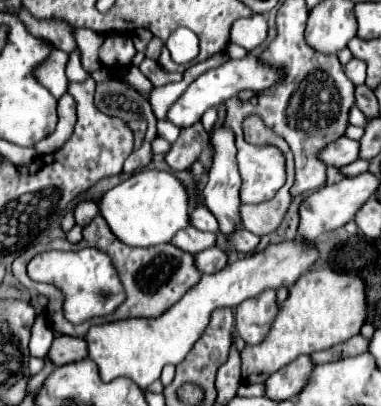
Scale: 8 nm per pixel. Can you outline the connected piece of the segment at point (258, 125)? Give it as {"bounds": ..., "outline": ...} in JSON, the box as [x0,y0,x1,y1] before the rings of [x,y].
{"bounds":[244,115,294,159],"outline":[[[250,115],[246,119],[246,123],[244,123],[244,135],[246,135],[246,139],[250,143],[274,143],[276,147],[282,147],[282,153],[286,157],[294,159],[288,143],[280,135],[276,135],[270,127],[266,127],[266,123],[258,115]]]}

